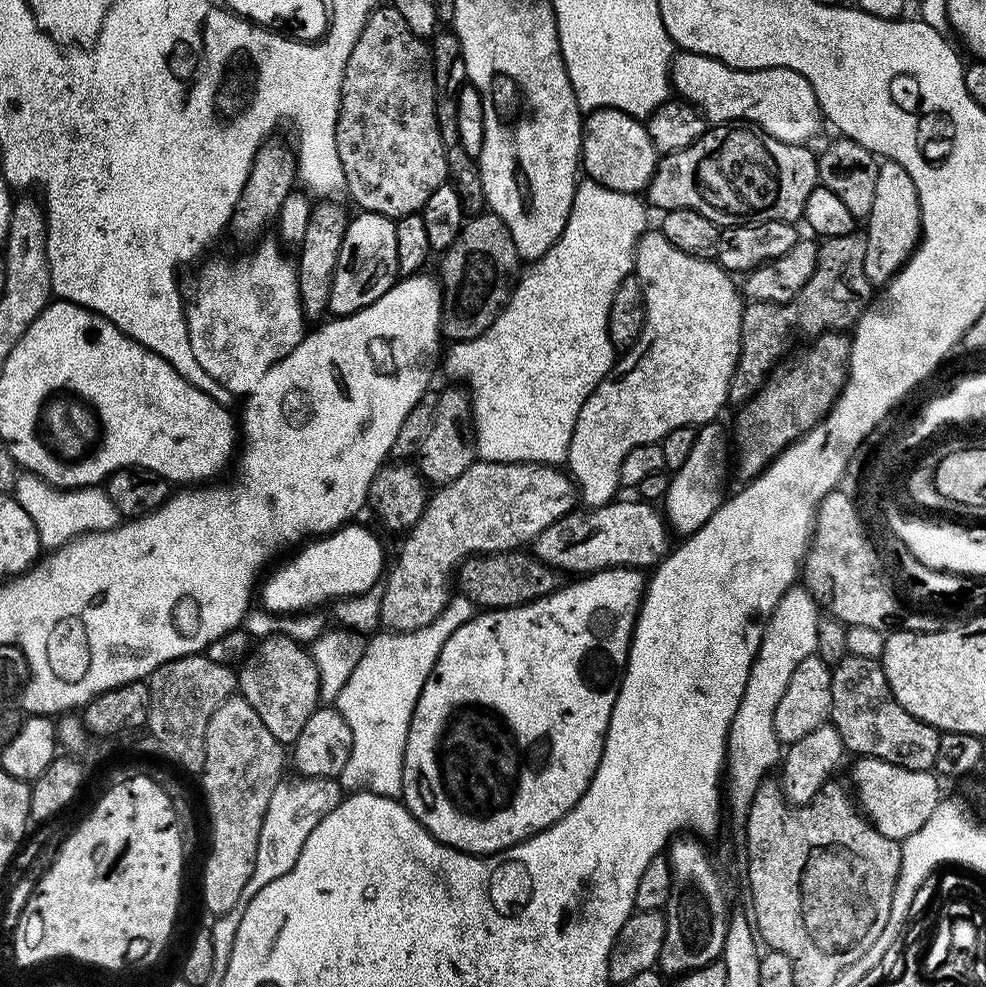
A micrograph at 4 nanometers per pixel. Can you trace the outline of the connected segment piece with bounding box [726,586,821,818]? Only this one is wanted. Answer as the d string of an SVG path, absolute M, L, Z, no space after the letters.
M793 586L786 590L764 625L760 649L750 666L750 678L746 678L746 694L738 702L738 714L734 714L728 731L726 796L732 799L732 808L740 818L747 817L758 786L769 779L768 771L773 771L782 759L782 745L774 730L774 710L778 710L778 702L786 694L786 686L790 686L790 677L798 670L798 662L816 655L820 617L816 599L807 588Z

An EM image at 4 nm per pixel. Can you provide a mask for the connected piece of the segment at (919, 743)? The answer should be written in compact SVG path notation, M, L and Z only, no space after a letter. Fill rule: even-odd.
M846 655L834 665L830 678L830 723L836 727L838 734L842 734L845 749L849 753L857 752L857 757L890 762L906 770L932 772L934 769L940 732L934 726L914 718L914 714L910 714L897 702L886 682L886 674L879 660Z

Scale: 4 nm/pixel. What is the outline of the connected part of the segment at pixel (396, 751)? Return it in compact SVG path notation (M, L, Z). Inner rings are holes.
M456 594L428 626L409 632L384 630L381 636L365 643L362 662L354 666L354 674L346 678L346 686L342 686L334 701L334 707L346 718L346 726L350 726L350 734L354 734L350 758L338 777L342 789L352 794L393 798L401 795L406 738L422 686L434 670L438 654L442 654L442 646L446 646L446 638L458 626L470 622L477 612L470 598Z

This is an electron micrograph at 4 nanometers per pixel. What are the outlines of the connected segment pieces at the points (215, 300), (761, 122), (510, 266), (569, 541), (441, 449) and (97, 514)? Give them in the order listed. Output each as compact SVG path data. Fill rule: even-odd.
M261 239L251 249L252 257L244 256L236 261L205 259L199 265L200 273L196 276L192 297L189 295L186 300L190 346L194 350L194 358L198 358L198 366L202 366L210 378L222 382L226 390L237 394L252 392L254 386L262 382L262 374L286 358L286 354L290 354L290 350L294 350L294 346L298 346L298 342L306 335L293 257L288 257L275 239L268 239Z
M677 51L672 57L671 87L681 100L699 108L713 125L743 122L787 144L807 145L822 125L818 98L806 78L789 68L731 68L697 52Z
M490 210L473 215L458 234L454 246L444 251L439 260L438 279L442 293L440 331L443 339L448 342L459 342L478 338L494 322L494 318L498 318L498 314L507 304L518 276L518 269L522 264L520 257L516 255L514 238L510 238L510 230L506 222L502 222L502 218L495 216Z
M617 498L601 508L580 511L566 513L536 536L534 555L543 564L564 574L601 572L603 568L648 570L659 564L670 551L670 524L655 503L639 498Z
M452 387L456 388L448 388L444 393L441 391L437 395L434 422L430 426L430 434L426 434L426 442L422 442L418 453L418 471L432 486L454 482L454 478L458 478L462 470L475 464L478 459L472 422L472 397L463 387Z
M32 472L17 475L14 495L18 506L30 514L34 530L38 530L40 547L44 550L55 550L76 536L86 532L105 532L121 523L120 511L110 502L103 487L91 488L56 488Z

